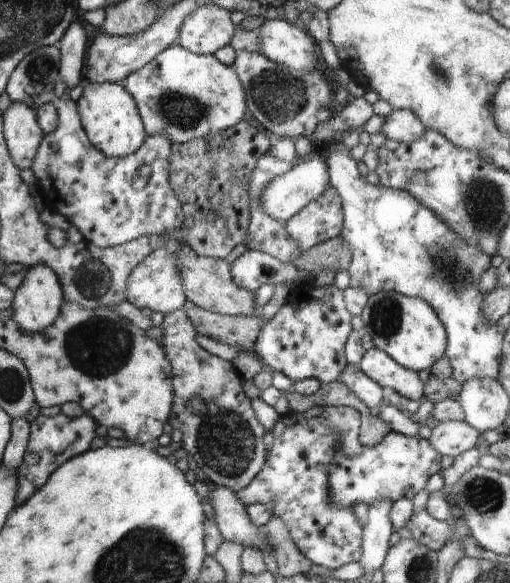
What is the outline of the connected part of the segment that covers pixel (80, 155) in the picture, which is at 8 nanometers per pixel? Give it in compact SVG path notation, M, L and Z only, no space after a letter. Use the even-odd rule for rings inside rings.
M65 95L53 102L58 115L56 130L43 136L31 164L36 186L50 188L58 196L58 213L65 216L64 210L68 210L67 220L76 226L84 240L102 248L115 247L144 235L164 236L181 229L182 204L169 181L171 142L166 137L150 135L136 152L113 160L90 142L76 102ZM144 164L148 164L152 172L146 186L137 190L132 187L132 175Z

